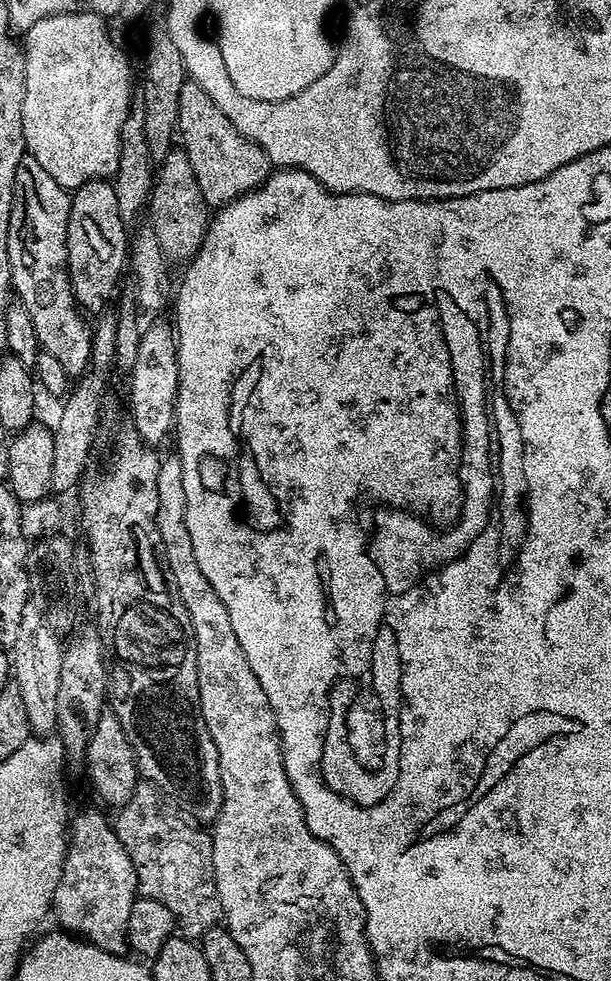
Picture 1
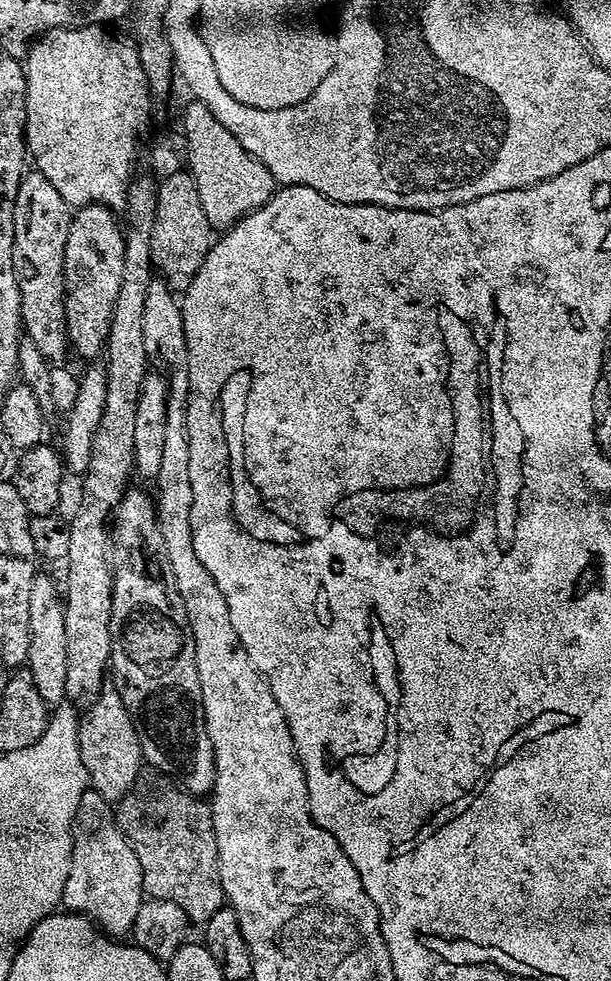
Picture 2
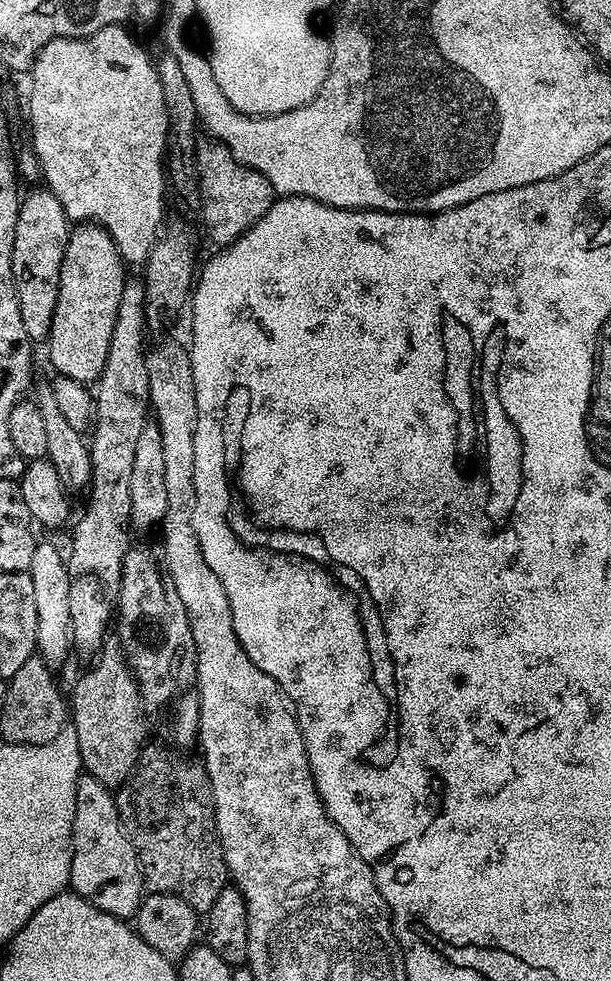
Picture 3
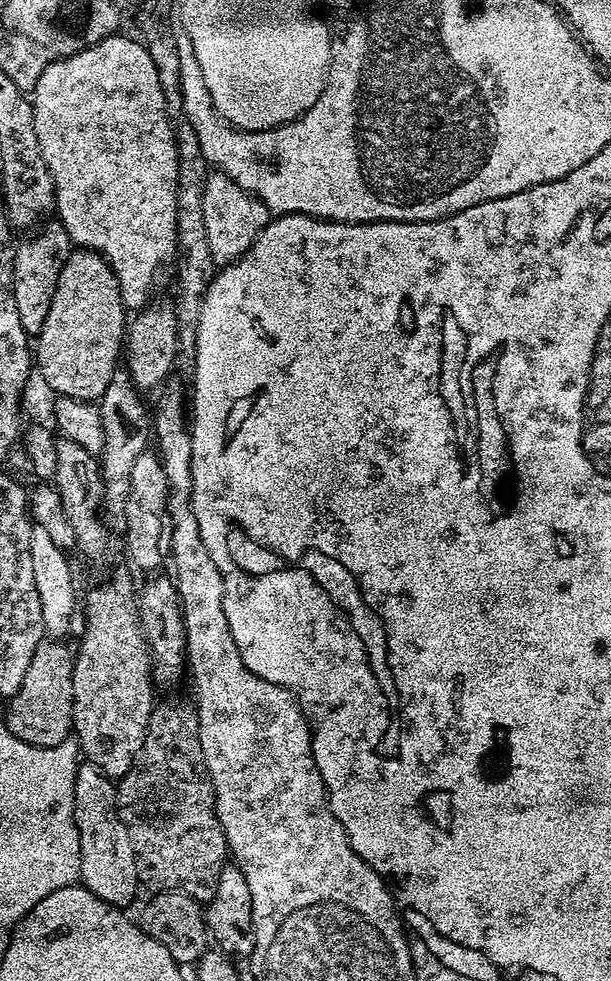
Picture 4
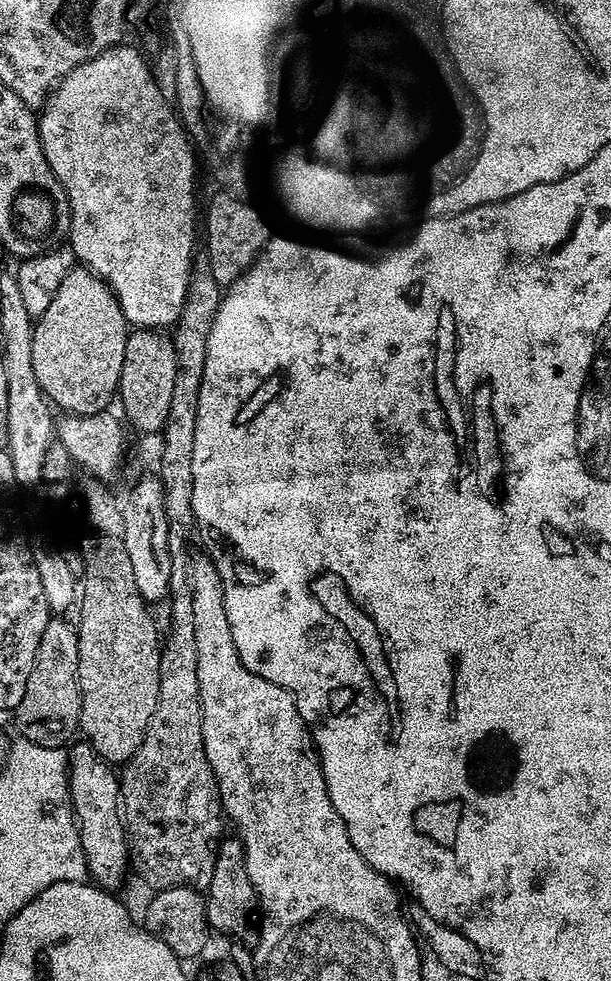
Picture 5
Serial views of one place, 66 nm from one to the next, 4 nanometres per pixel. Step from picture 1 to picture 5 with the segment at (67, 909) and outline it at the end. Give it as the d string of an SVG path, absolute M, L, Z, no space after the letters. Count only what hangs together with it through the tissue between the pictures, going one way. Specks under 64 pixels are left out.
M79 743L71 745L68 758L68 793L72 799L72 814L76 817L76 825L80 831L89 877L105 890L116 890L123 882L124 875L130 872L120 782L113 765L107 764L88 743Z

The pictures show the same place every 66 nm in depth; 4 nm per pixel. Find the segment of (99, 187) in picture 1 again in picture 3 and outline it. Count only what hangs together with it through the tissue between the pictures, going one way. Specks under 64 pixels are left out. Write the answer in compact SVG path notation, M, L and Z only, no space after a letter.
M80 222L69 231L66 250L62 254L62 270L58 282L58 298L52 315L52 325L46 337L48 360L59 375L74 378L78 382L91 385L99 381L106 366L106 356L110 354L110 338L114 338L114 322L118 318L118 302L122 302L122 290L126 283L126 265L118 246L101 224Z

